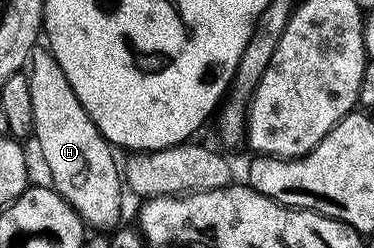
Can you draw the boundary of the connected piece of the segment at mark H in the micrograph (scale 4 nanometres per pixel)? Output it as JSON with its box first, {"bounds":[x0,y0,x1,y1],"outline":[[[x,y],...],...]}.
{"bounds":[27,49,123,232],"outline":[[[38,49],[32,55],[31,68],[32,66],[33,71],[29,70],[27,74],[33,112],[32,137],[37,138],[37,150],[41,153],[46,168],[49,169],[48,181],[54,190],[61,193],[63,200],[67,200],[67,204],[71,204],[71,208],[79,212],[86,227],[97,232],[108,231],[120,223],[117,221],[121,218],[121,190],[123,194],[123,174],[119,169],[119,158],[117,162],[116,156],[113,155],[114,147],[99,132],[95,120],[91,120],[83,104],[79,104],[79,96],[75,96],[75,88],[71,88],[67,76],[63,76],[63,68],[59,68],[59,64],[48,49]]]}

